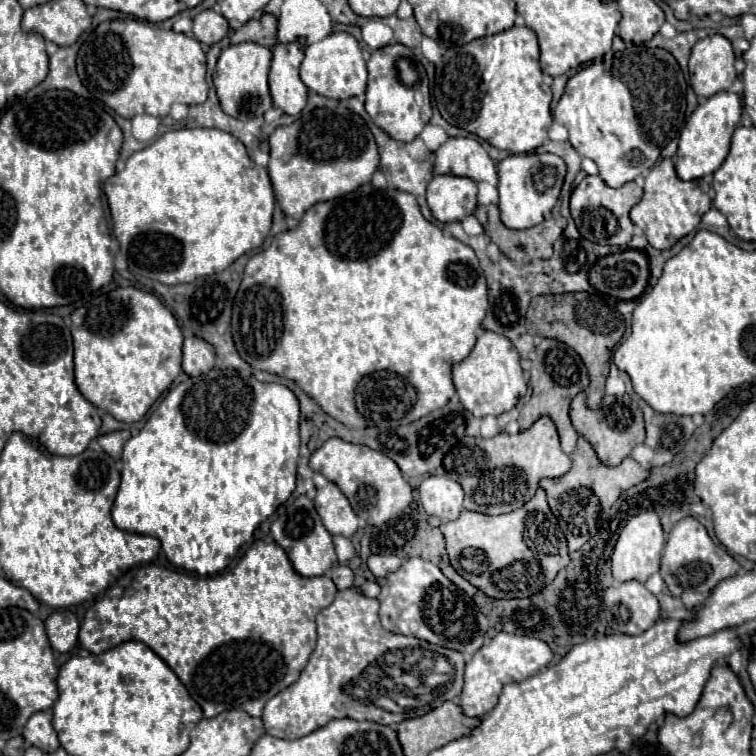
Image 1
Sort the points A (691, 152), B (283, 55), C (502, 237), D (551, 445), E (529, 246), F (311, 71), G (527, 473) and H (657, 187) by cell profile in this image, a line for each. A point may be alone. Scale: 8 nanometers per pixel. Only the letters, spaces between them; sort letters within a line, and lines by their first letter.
A
B
C E
D G
F
H

